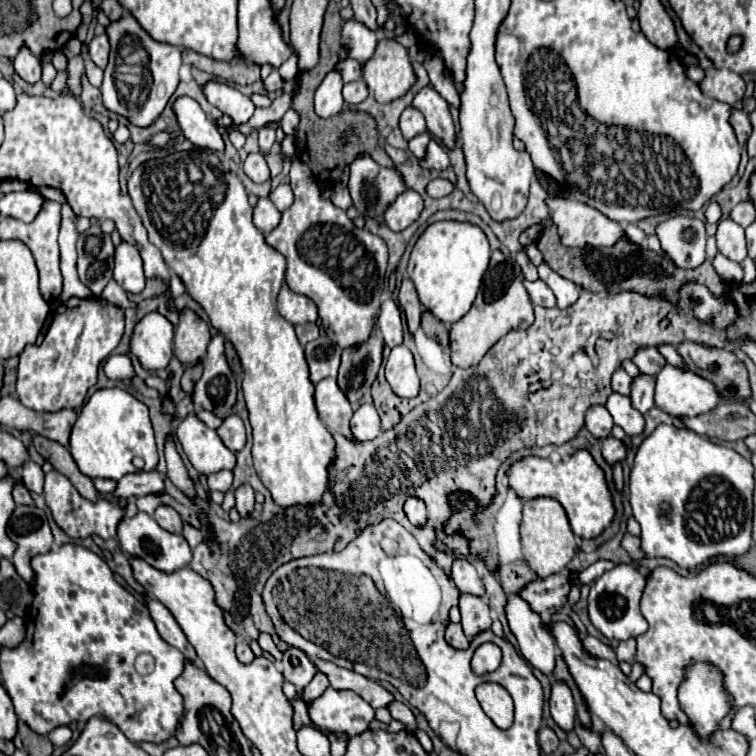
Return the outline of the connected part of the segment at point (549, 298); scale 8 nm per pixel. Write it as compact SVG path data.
M526 280L524 286L526 286L526 290L528 290L528 294L530 294L530 298L532 298L534 304L544 306L544 308L554 308L556 306L554 292L542 280L536 280L536 282L528 282Z

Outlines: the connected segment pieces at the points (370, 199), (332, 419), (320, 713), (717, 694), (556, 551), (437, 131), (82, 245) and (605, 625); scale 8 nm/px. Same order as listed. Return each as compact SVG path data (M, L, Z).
M362 154L350 164L348 190L358 214L382 224L386 208L408 186L392 168L384 168L370 154Z
M326 378L320 380L314 386L314 404L318 410L320 420L326 424L330 432L338 432L346 436L348 440L356 442L356 438L350 432L350 416L352 416L352 406L346 400L344 392L338 388L336 378Z
M326 688L320 698L308 706L310 720L328 732L358 736L374 720L374 708L356 692Z
M694 662L684 668L684 680L678 688L678 702L680 708L686 712L694 732L700 740L708 740L718 728L722 718L732 710L734 698L724 686L724 674L710 662Z
M532 498L524 502L524 518L520 524L520 534L522 534L522 554L528 566L538 574L538 578L548 578L564 570L572 562L578 548L564 508L552 498Z
M430 86L430 88L422 88L414 102L414 108L418 108L428 124L428 132L438 138L446 148L456 148L456 128L454 128L454 120L450 114L450 104Z
M92 224L78 238L78 276L100 296L114 270L114 244L110 234L104 234L100 224Z
M618 564L616 568L604 572L600 578L592 582L590 598L588 598L588 614L592 624L608 640L636 638L648 630L648 622L640 612L640 598L642 598L644 586L646 586L646 578L632 564Z

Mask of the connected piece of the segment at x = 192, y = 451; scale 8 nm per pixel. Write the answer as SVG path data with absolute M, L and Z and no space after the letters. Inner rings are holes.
M190 412L184 420L180 420L176 428L176 438L184 448L184 454L192 462L192 466L208 476L218 470L232 470L236 454L230 452L216 430L208 428L196 412Z

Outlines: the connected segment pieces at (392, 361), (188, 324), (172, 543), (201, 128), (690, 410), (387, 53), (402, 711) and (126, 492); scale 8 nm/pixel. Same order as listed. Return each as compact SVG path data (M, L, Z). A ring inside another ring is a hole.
M394 346L386 360L386 380L400 398L414 398L420 390L420 380L414 368L412 352L406 346Z
M190 308L180 310L180 320L174 332L174 356L184 366L192 366L206 354L208 342L208 324L202 318L198 318L198 314Z
M138 512L134 518L124 516L118 522L118 540L120 540L120 548L126 556L130 556L130 558L138 556L138 558L146 560L150 566L154 566L156 570L162 570L162 572L174 572L178 568L184 568L192 560L192 550L190 550L186 538L182 534L166 532L146 512Z
M178 96L172 104L172 110L178 120L180 132L198 148L208 148L214 152L224 150L222 136L218 134L214 122L206 116L200 104L190 96Z
M666 364L656 376L654 398L656 406L674 418L692 418L710 412L710 408L718 404L718 392L714 392L714 384L710 384L710 380L670 364Z
M380 40L374 56L364 64L362 78L376 102L402 98L416 82L408 52L394 40Z
M394 700L394 702L388 704L388 710L390 710L390 714L392 714L394 720L400 720L400 722L406 724L406 730L408 732L414 732L416 730L416 718L414 718L414 714L410 712L410 708L406 704Z
M136 472L136 474L126 474L116 482L114 496L118 500L126 500L130 496L144 496L144 494L154 494L164 490L164 480L162 476L154 472Z

